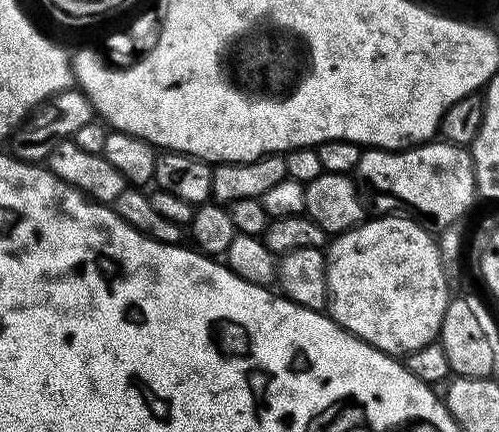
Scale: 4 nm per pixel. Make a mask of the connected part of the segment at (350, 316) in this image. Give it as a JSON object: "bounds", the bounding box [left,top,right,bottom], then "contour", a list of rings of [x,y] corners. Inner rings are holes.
{"bounds":[326,216,449,356],"contour":[[[406,216],[375,217],[379,218],[372,222],[360,222],[330,243],[326,251],[326,309],[341,329],[348,330],[354,338],[368,342],[374,350],[392,356],[406,356],[438,339],[441,320],[449,301],[447,277],[441,264],[439,243],[428,227]]]}

